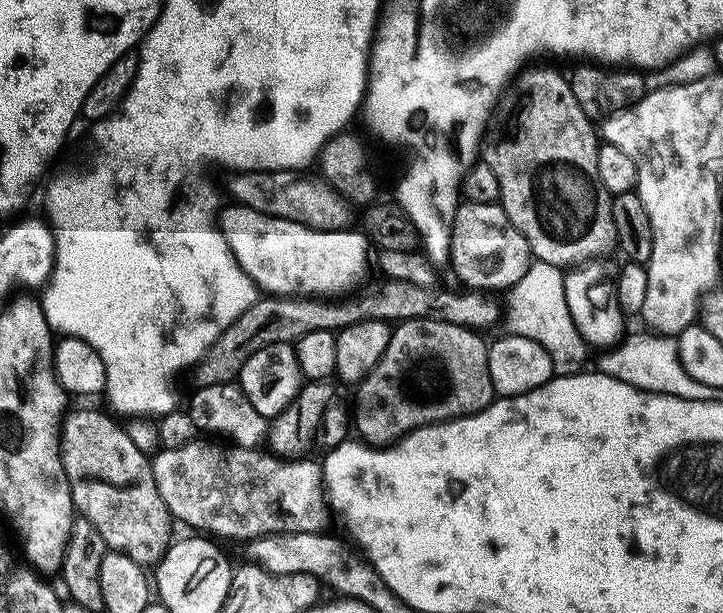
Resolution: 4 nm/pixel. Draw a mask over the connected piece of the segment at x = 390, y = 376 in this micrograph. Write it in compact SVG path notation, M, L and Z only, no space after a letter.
M428 317L401 321L392 331L385 354L357 385L354 426L361 433L358 434L367 443L382 446L414 427L472 415L484 409L490 404L484 400L484 384L476 388L476 376L472 376L472 380L468 380L468 376L460 380L460 368L456 368L460 360L472 356L472 368L484 368L484 376L489 374L489 347L479 336L471 327Z

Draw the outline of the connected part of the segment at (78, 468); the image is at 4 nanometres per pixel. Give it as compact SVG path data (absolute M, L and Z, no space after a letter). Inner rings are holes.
M80 408L72 413L69 411L59 425L60 460L64 463L64 472L75 488L72 503L75 511L85 516L94 526L94 530L102 534L105 545L111 551L129 556L142 566L152 566L168 550L168 534L172 530L174 520L162 494L158 494L149 457L138 446L134 446L127 431L123 427L119 428L111 420L113 417L105 412L95 412L92 408Z

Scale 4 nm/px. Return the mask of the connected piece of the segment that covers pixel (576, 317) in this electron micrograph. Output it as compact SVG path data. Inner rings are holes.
M593 258L583 266L572 266L564 272L566 306L576 327L576 335L583 343L585 340L588 344L597 344L600 350L615 345L625 335L626 316L620 309L616 293L617 275L617 265L612 265L608 258Z

